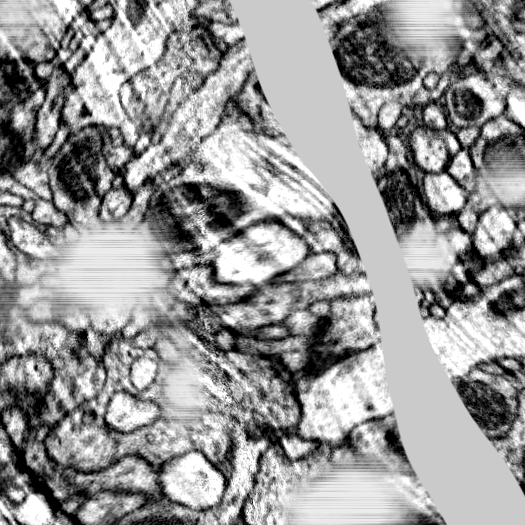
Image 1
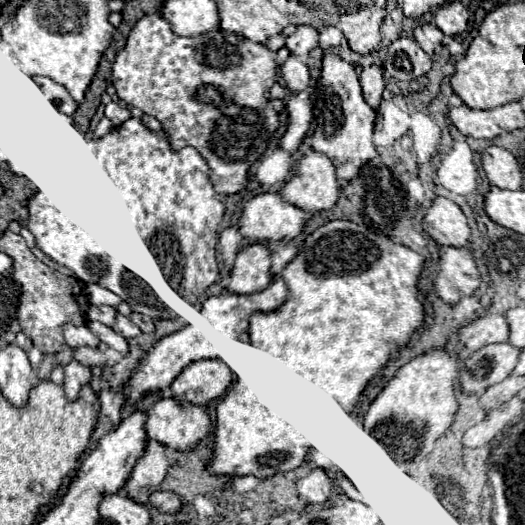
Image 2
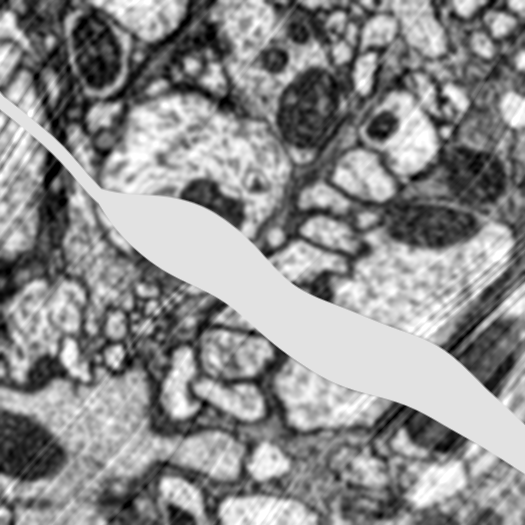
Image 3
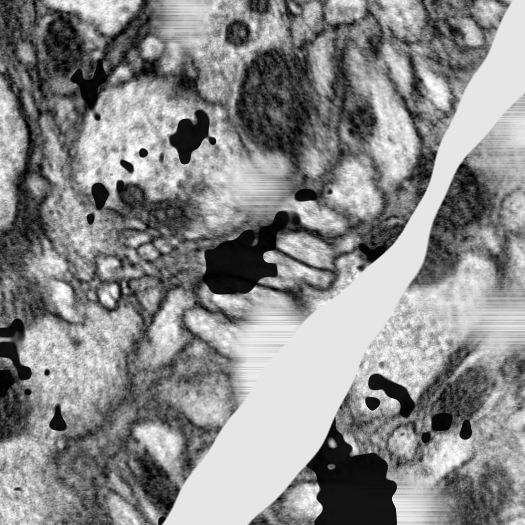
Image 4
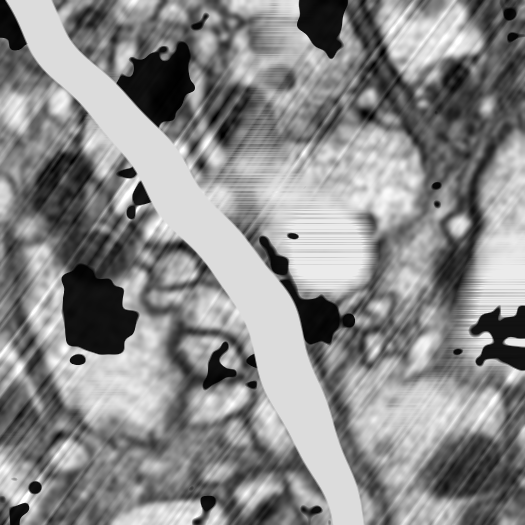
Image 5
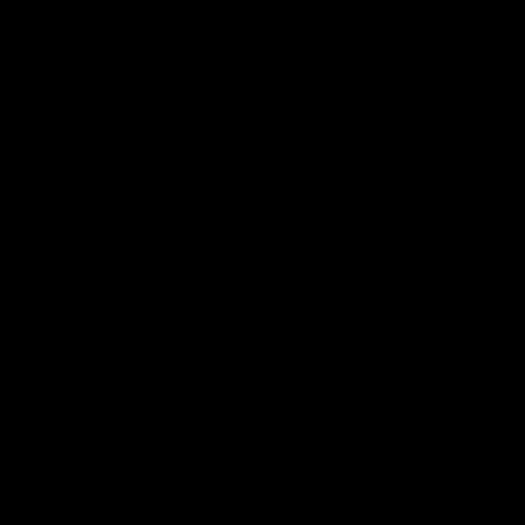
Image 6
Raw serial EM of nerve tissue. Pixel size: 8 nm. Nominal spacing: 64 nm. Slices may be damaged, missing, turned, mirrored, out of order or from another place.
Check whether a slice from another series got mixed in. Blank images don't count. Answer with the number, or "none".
1

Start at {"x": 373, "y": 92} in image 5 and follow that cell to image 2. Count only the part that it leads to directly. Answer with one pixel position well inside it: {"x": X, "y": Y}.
{"x": 117, "y": 113}

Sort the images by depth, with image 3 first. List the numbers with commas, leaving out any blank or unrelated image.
3, 4, 5, 2

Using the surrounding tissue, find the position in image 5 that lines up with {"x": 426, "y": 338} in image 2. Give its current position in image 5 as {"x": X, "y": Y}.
{"x": 18, "y": 334}

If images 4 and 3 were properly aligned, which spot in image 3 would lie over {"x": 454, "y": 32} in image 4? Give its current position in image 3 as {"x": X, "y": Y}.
{"x": 466, "y": 45}

